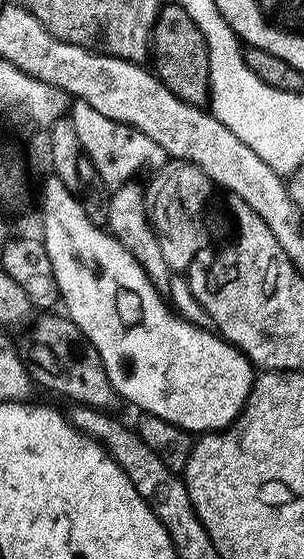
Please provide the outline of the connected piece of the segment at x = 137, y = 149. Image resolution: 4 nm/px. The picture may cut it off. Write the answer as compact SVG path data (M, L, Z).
M75 100L70 107L70 116L81 150L94 163L105 186L108 184L111 186L109 188L116 189L131 182L135 178L133 176L147 163L154 147L148 136L116 120L107 119L106 115L99 114L85 101Z

